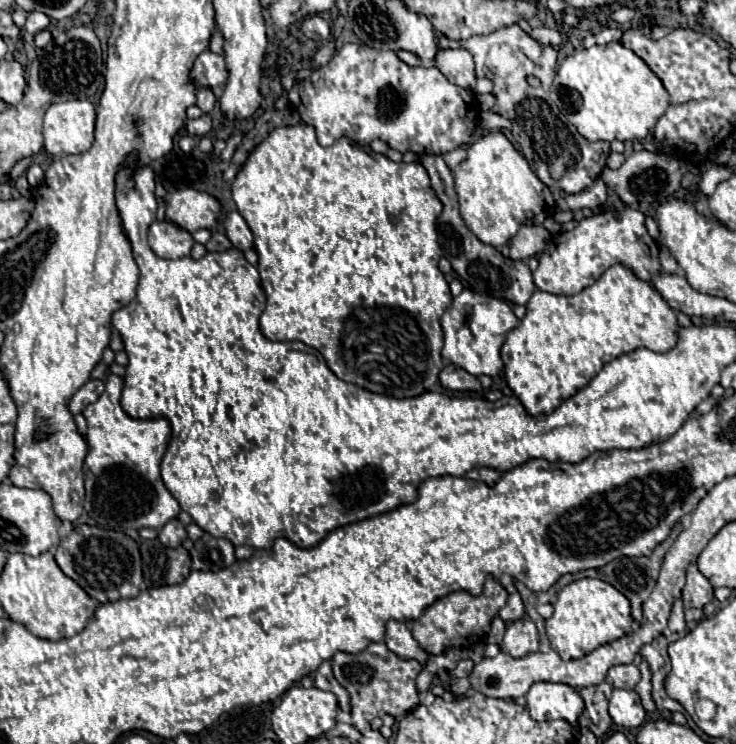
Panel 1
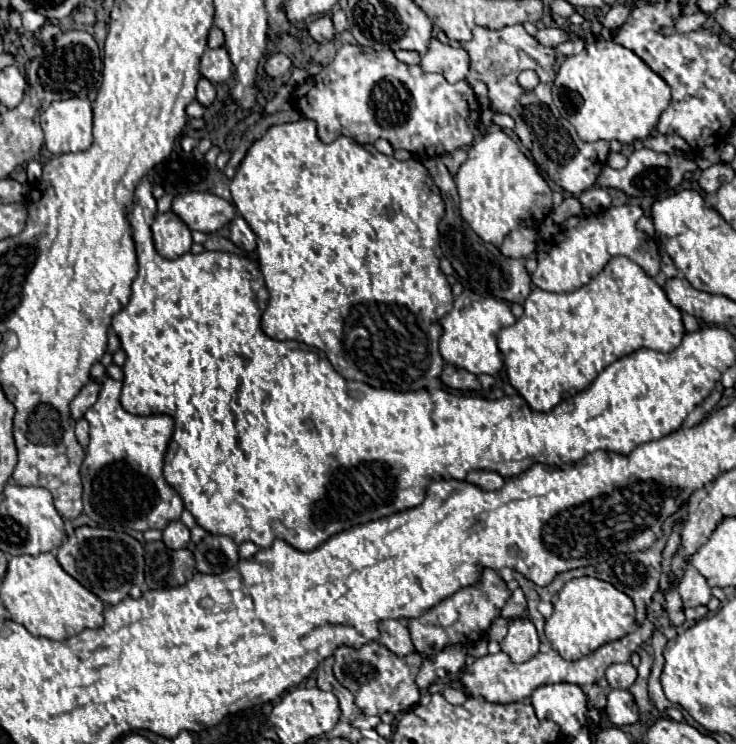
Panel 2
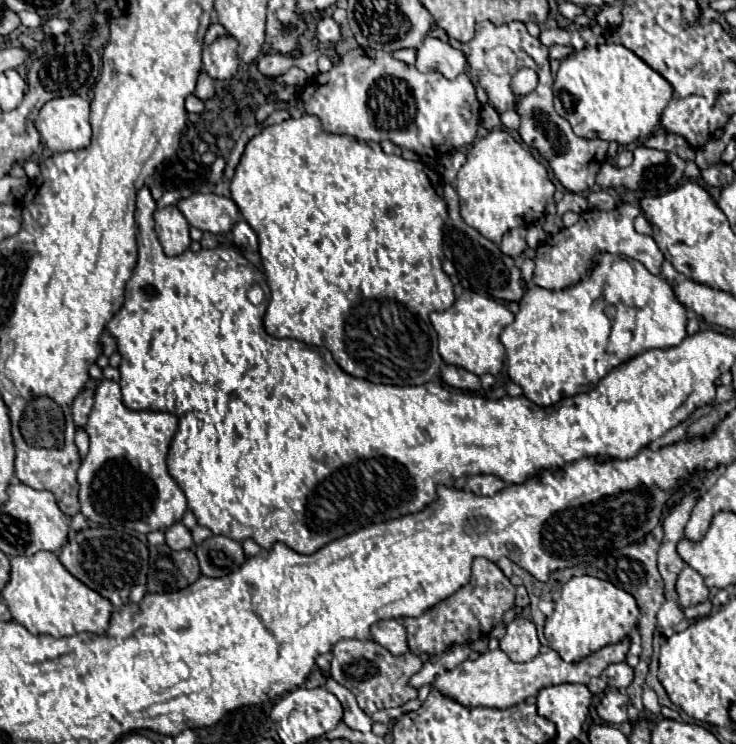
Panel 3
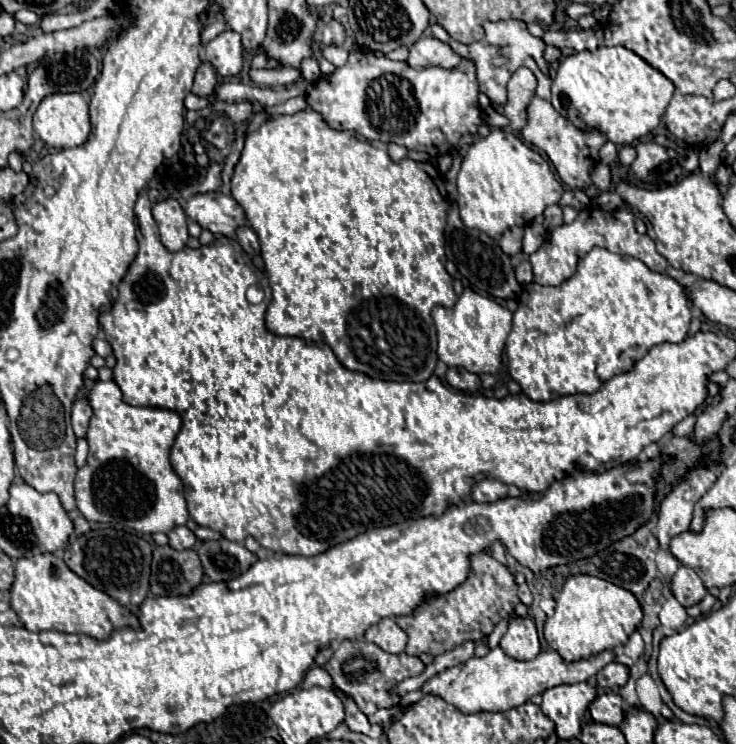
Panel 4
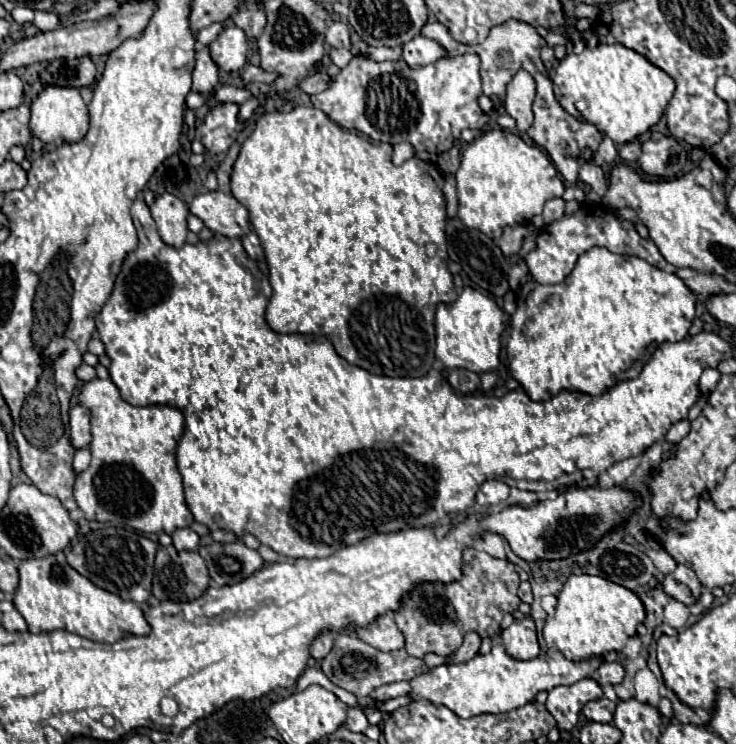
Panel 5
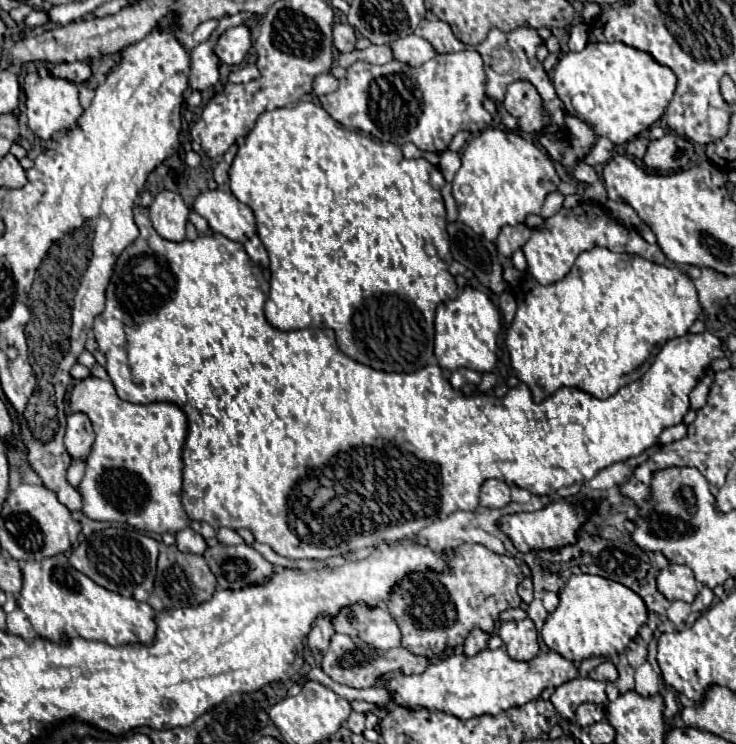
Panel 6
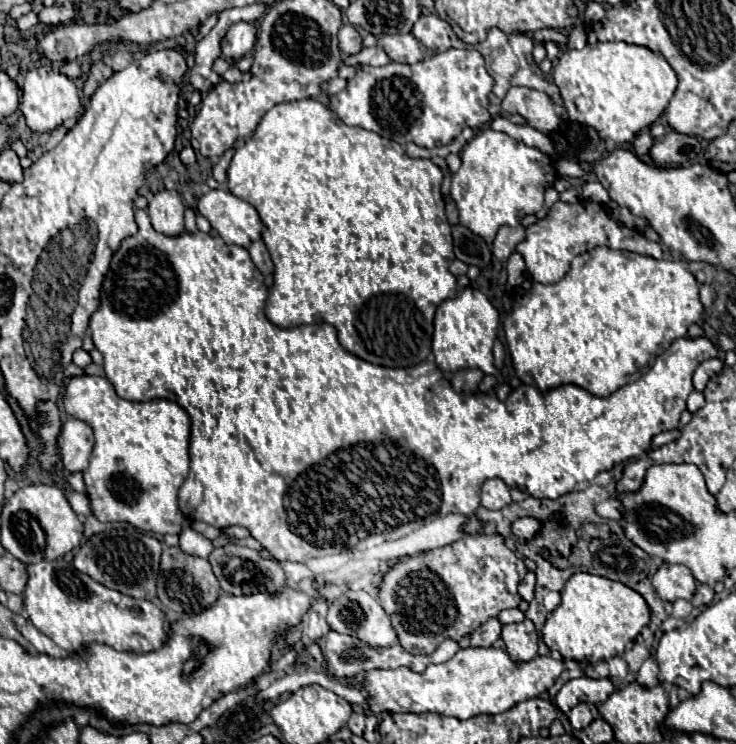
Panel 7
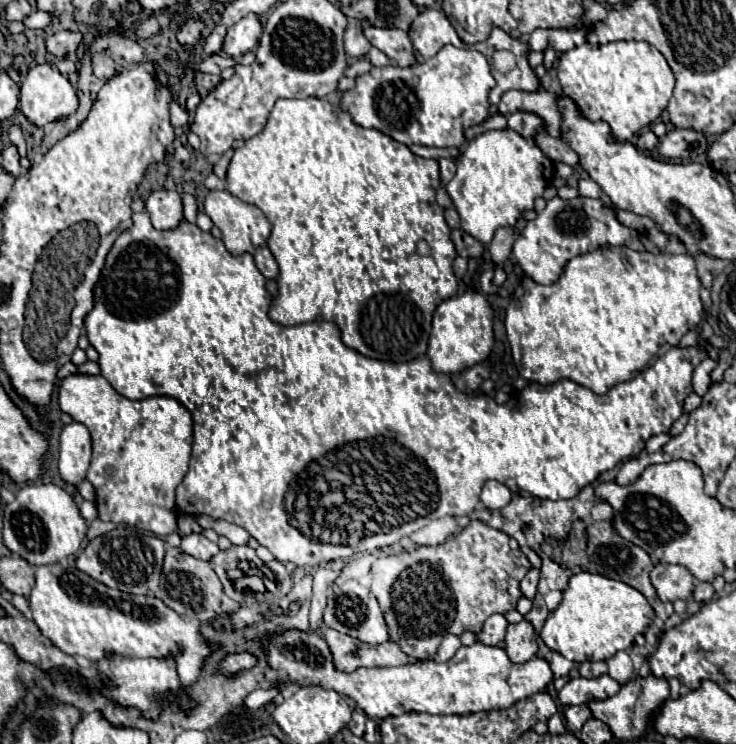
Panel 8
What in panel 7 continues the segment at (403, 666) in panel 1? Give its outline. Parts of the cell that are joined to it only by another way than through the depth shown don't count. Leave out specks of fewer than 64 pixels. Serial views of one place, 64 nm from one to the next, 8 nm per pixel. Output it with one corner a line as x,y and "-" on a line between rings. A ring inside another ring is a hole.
328,632
328,636
322,640
322,648
326,654
326,670
330,676
334,678
342,678
342,676
354,676
362,670
374,670
374,668
400,668
400,666
408,666
416,672
423,672
428,664
434,662
434,656
414,655
406,650
402,650
400,644
388,646
388,648
372,648
366,642
352,638
348,634
338,634
338,632

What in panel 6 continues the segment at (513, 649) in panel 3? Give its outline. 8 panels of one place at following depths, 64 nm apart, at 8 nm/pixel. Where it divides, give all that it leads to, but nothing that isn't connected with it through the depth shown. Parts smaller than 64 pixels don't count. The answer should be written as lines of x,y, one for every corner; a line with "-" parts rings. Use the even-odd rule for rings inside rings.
530,618
502,624
498,636
504,640
504,646
512,660
528,662
534,656
538,656
538,634

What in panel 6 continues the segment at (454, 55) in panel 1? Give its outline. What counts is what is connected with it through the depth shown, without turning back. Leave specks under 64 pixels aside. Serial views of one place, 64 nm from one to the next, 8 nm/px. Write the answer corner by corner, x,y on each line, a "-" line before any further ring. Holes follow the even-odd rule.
410,34
406,38
398,38
390,44
394,60
408,64
408,66
422,66
424,62
428,62
430,58
436,56
434,48
420,36

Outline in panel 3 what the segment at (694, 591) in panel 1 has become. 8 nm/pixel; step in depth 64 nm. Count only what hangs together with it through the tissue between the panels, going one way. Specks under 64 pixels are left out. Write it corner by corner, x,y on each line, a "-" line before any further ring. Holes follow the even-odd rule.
684,566
678,574
678,580
676,580
676,592
678,592
678,602
680,606
696,606
704,600
708,600
710,592
702,580
702,576
690,568
690,566

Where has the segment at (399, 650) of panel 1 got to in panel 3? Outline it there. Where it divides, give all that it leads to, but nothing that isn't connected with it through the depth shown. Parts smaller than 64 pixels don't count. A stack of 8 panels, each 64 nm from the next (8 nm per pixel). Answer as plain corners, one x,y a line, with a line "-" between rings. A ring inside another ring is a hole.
380,620
370,628
370,636
374,642
384,646
390,654
400,656
408,652
406,628
398,620

